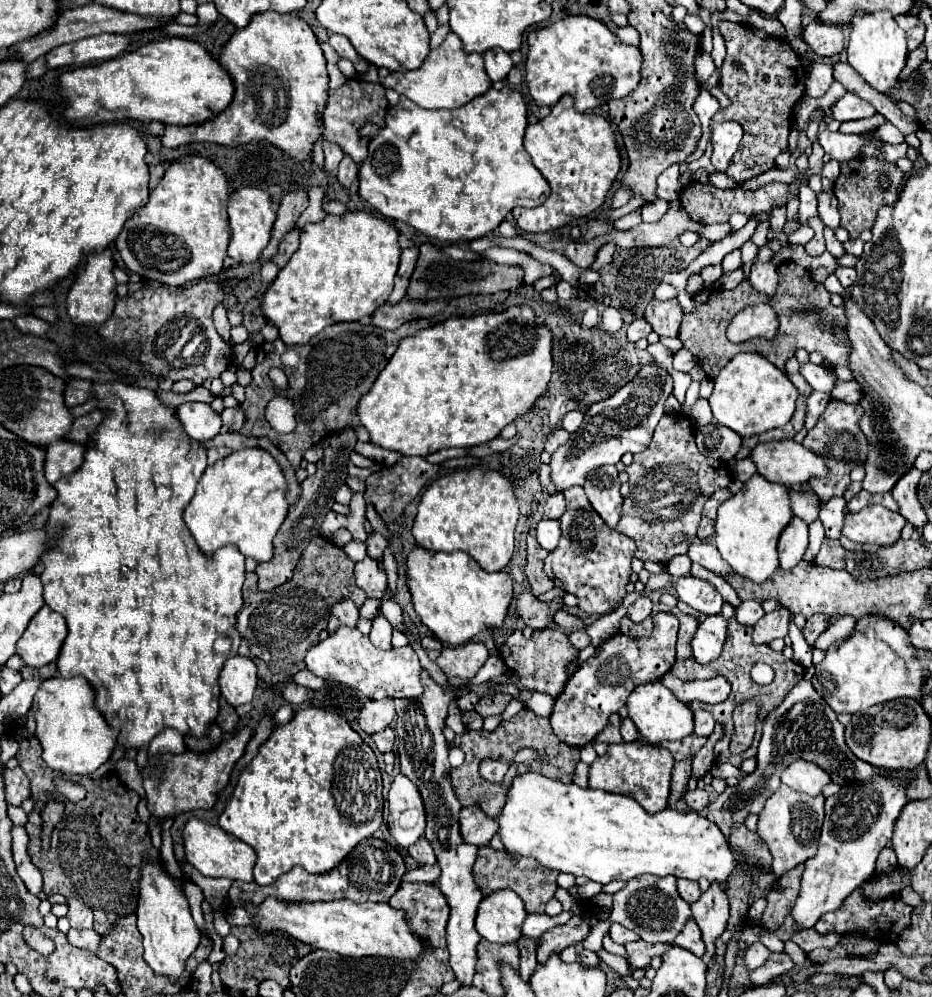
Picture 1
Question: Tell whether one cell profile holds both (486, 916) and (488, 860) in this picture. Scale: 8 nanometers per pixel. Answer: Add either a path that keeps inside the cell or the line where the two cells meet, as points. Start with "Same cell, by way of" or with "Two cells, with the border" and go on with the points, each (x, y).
Two cells, with the border (484, 896), (489, 896), (491, 893), (503, 889), (513, 890), (525, 902), (525, 907), (528, 911), (528, 914)

